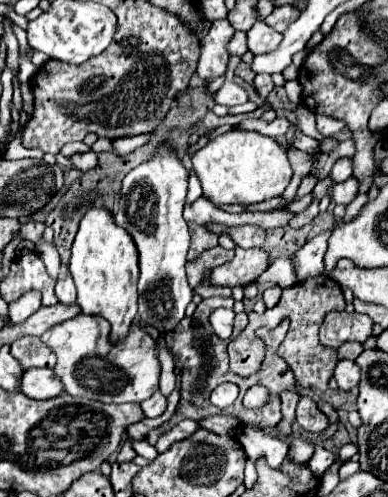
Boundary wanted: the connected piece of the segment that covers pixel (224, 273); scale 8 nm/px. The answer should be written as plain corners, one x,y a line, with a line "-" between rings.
236,245
236,257
230,263
214,269
210,273
210,283
234,289
254,281
266,267
268,263
264,249
242,249

